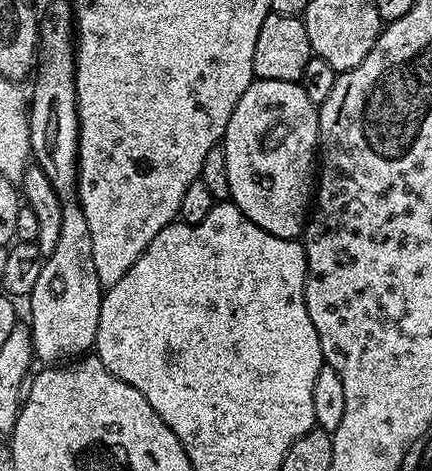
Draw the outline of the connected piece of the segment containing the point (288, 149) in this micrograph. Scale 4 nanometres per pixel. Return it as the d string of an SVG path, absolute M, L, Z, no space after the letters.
M254 79L241 94L241 102L229 118L229 126L221 141L225 150L225 166L229 169L230 203L235 204L261 230L277 238L299 240L307 227L313 189L317 184L317 149L319 147L319 109L309 102L309 94L298 82Z

